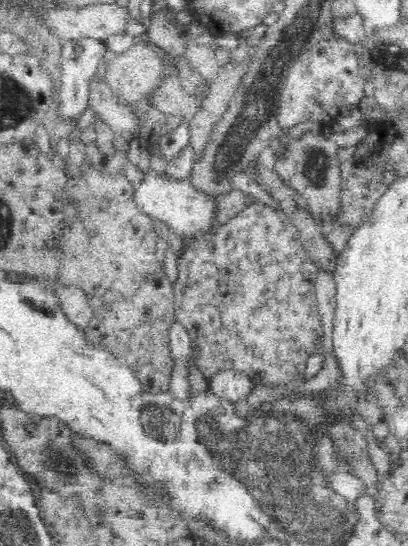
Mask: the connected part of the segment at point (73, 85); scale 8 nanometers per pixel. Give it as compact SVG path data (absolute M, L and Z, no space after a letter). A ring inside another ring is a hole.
M92 38L70 40L64 44L59 108L62 117L78 120L89 106L90 82L106 49L103 40Z

